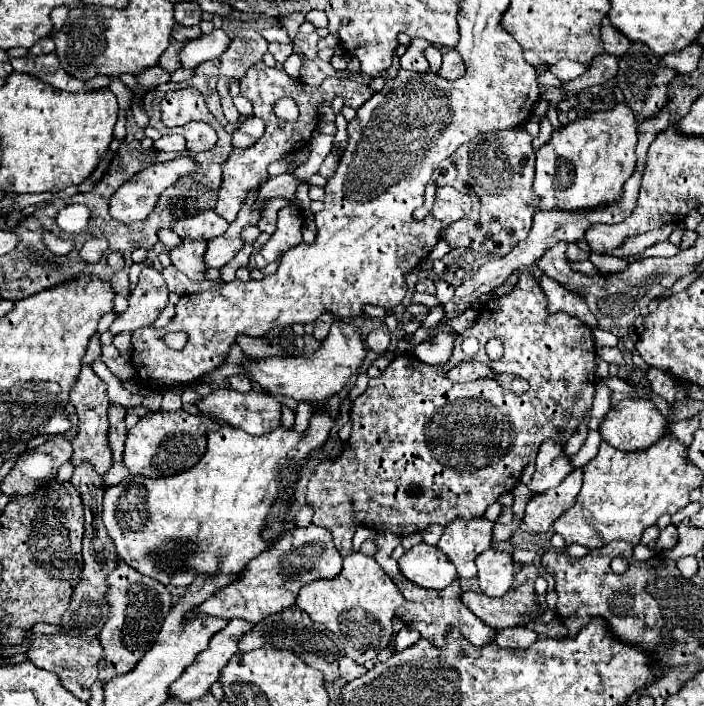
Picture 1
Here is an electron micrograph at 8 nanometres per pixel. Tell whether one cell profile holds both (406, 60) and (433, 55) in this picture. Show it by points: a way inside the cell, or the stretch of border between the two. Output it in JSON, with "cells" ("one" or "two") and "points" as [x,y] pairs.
{"cells":"two","points":[[429,70],[429,62],[427,61],[427,59],[425,59],[423,53],[425,52],[425,49],[427,49],[427,47],[430,47],[432,44]]}

